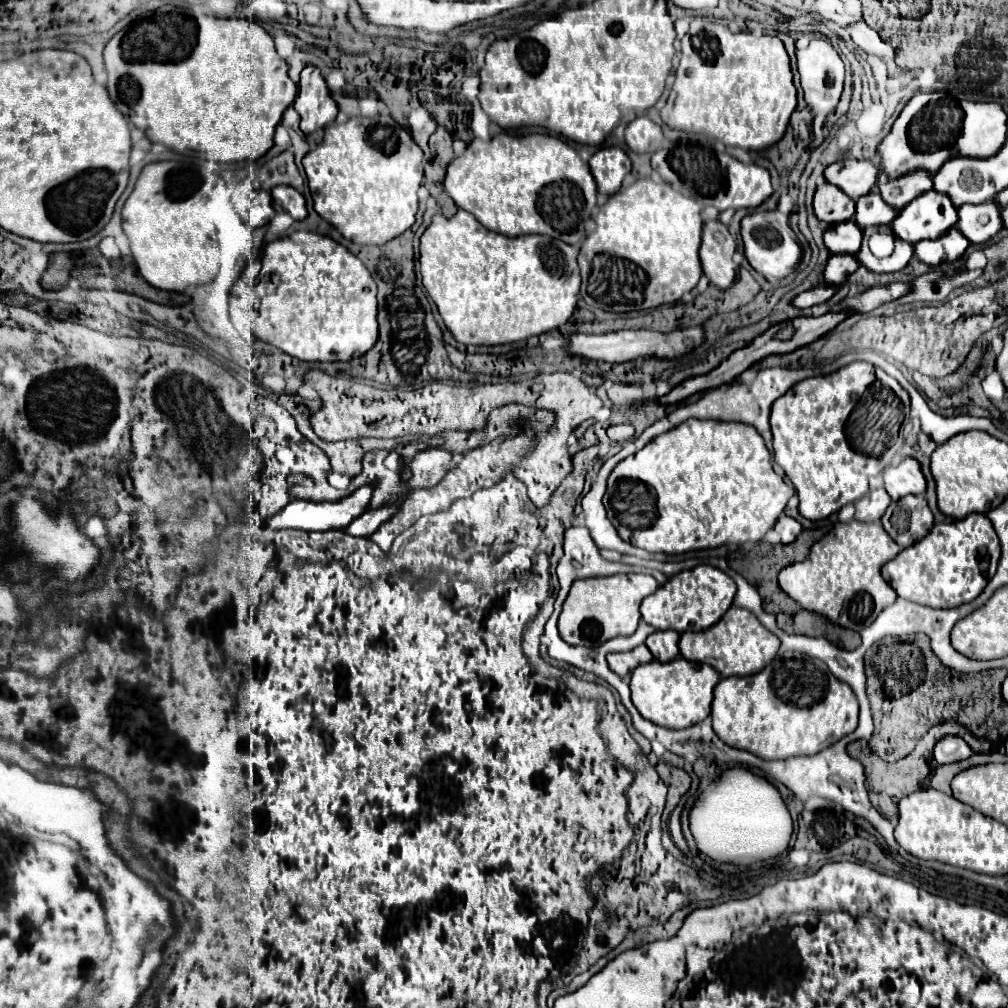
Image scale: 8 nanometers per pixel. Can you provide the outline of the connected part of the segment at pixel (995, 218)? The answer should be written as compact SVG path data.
M988 201L980 205L962 205L958 209L960 219L956 227L972 243L984 243L1004 227L1004 221L1000 221L1000 209L1002 207L996 201Z

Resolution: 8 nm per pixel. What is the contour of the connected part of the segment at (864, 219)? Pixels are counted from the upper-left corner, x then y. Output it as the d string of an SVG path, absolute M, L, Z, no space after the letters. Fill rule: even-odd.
M874 189L872 193L860 197L856 201L856 223L864 229L864 227L872 227L872 225L890 225L896 219L898 209L892 209L882 197L880 191Z

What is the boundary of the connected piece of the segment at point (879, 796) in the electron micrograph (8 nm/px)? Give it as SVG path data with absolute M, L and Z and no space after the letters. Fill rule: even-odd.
M948 721L948 723L942 723L942 725L936 725L936 727L932 727L920 741L918 741L918 745L916 745L916 749L908 755L908 757L904 757L904 759L900 759L900 761L896 761L896 763L886 763L886 761L882 761L876 753L872 753L870 749L864 749L864 745L860 743L860 741L856 741L854 745L850 745L850 751L852 751L852 757L854 759L858 759L862 765L864 765L864 769L866 769L866 779L868 779L868 789L870 789L870 803L884 815L884 817L888 817L888 819L896 819L898 817L898 801L902 799L902 797L906 797L906 795L910 795L910 793L914 793L914 791L920 791L922 787L924 787L924 781L926 781L926 777L930 775L930 763L926 761L926 759L932 759L932 749L934 749L934 745L936 745L936 741L940 739L940 737L944 737L944 735L964 735L964 739L966 739L966 727L962 727L962 725L958 725L958 723L954 723L954 721Z

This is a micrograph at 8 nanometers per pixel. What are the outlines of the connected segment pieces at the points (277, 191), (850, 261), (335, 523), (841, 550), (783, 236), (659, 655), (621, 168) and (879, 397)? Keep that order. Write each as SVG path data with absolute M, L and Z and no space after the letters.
M278 185L272 189L272 205L276 211L284 211L294 219L306 219L306 201L300 191L292 189L290 185Z
M832 255L826 269L824 269L824 279L828 285L842 285L848 275L852 275L860 263L856 261L856 255Z
M364 485L358 491L354 491L350 497L344 497L342 501L336 501L336 503L330 503L330 501L316 503L316 501L300 501L300 499L294 499L282 511L278 511L270 519L266 519L264 521L264 527L276 529L276 531L280 531L280 529L302 529L302 531L344 529L354 517L360 517L360 513L366 511L370 497L372 497L372 487Z
M838 523L832 533L812 547L802 563L782 569L778 581L782 591L804 609L820 613L840 627L862 631L880 611L898 599L896 591L880 575L882 565L898 553L900 547L888 537L888 533L884 533L880 523Z
M760 211L746 215L742 219L742 239L744 239L744 255L748 263L768 281L780 281L792 275L802 257L802 249L796 241L796 235L788 227L788 217L780 211L764 211L764 213Z
M654 631L646 639L646 647L652 651L656 659L668 663L678 655L678 639L680 635L676 631Z
M620 147L600 149L590 159L590 171L598 183L598 193L602 195L616 193L630 169L630 157Z
M862 361L850 363L830 375L804 379L784 393L784 397L774 401L770 425L774 433L776 463L784 469L796 487L802 517L810 521L826 519L840 507L858 501L868 491L870 477L882 473L892 463L896 451L902 447L900 427L906 419L906 403L910 403L910 397L896 379Z

